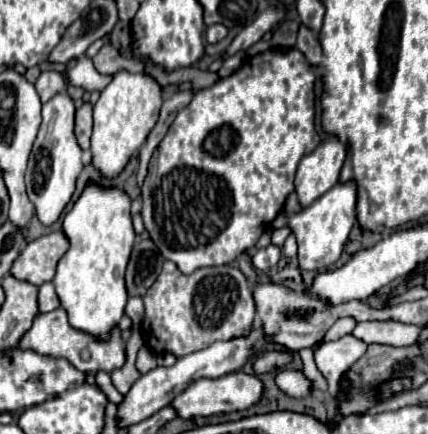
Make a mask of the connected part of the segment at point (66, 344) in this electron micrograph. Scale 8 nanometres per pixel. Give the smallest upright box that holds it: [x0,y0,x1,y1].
[19,307,125,371]

